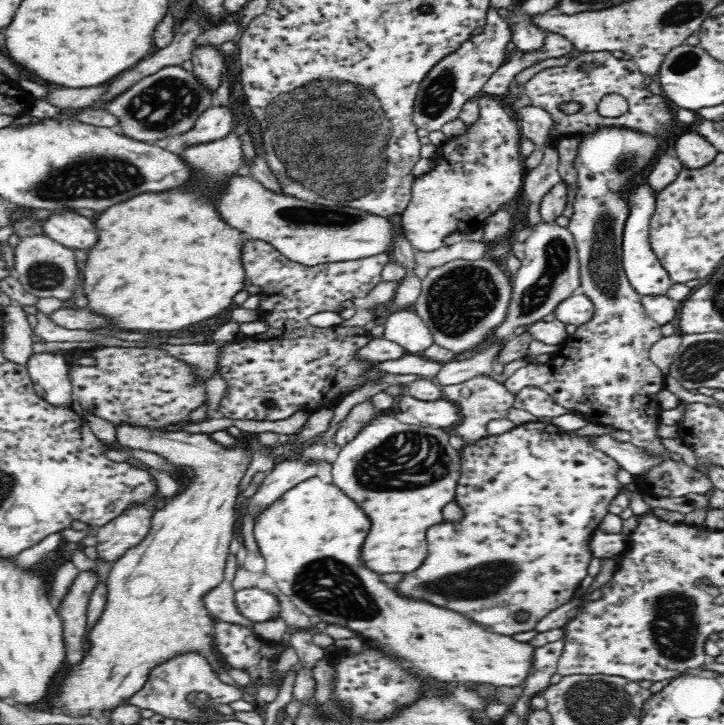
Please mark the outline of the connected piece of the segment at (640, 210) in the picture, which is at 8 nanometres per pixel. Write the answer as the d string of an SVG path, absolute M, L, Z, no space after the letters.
M647 179L638 180L634 186L630 186L624 192L624 203L628 207L628 216L625 218L621 260L627 279L633 289L640 293L640 296L667 296L668 290L673 282L660 264L657 256L650 247L650 219L654 215L657 200L657 190L652 187Z

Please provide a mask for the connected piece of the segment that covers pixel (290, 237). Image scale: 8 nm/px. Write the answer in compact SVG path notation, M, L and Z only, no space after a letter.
M248 174L235 177L228 184L226 194L220 196L218 208L234 228L250 232L252 238L269 243L286 258L304 266L374 256L392 246L394 227L387 217L372 216L341 205L322 208L290 195L278 195Z

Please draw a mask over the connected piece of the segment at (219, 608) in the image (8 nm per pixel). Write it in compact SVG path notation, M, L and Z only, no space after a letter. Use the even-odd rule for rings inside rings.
M229 554L228 562L226 562L226 572L224 572L224 580L211 591L203 594L203 603L209 616L213 617L216 621L226 621L250 626L254 622L245 620L235 605L235 590L232 587L232 582L237 570L236 556Z

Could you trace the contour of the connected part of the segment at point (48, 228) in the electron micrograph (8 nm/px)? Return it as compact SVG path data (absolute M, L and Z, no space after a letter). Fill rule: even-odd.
M76 213L52 215L42 226L52 241L72 250L92 250L99 244L94 222Z

